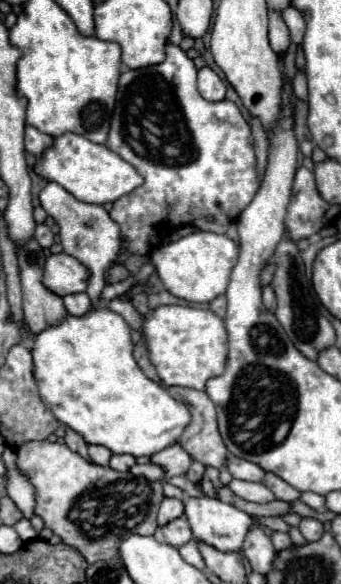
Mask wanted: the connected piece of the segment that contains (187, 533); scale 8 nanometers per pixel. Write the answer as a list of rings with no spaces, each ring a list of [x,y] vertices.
[[[177,517],[177,519],[169,521],[167,525],[159,527],[159,531],[163,533],[165,541],[167,541],[169,545],[173,545],[173,547],[181,547],[181,545],[185,545],[187,541],[193,539],[191,527],[189,527],[189,523],[187,523],[185,517]]]

